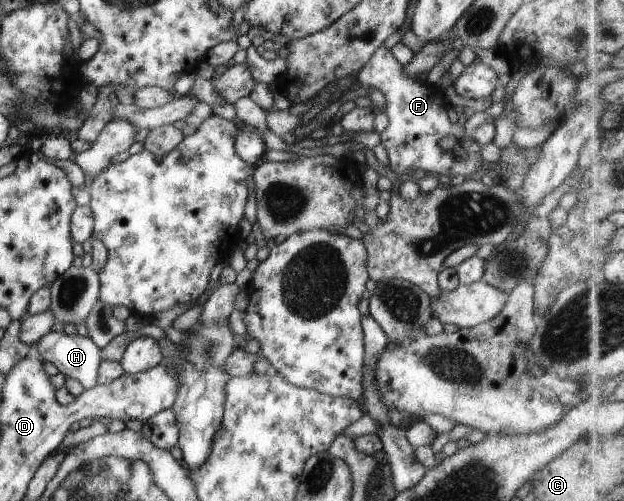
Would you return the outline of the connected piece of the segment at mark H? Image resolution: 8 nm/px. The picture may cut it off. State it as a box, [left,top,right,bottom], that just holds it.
[36,332,100,390]

